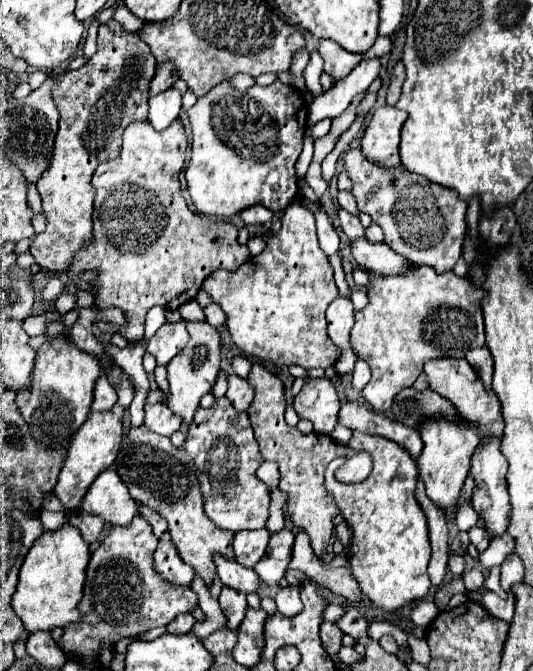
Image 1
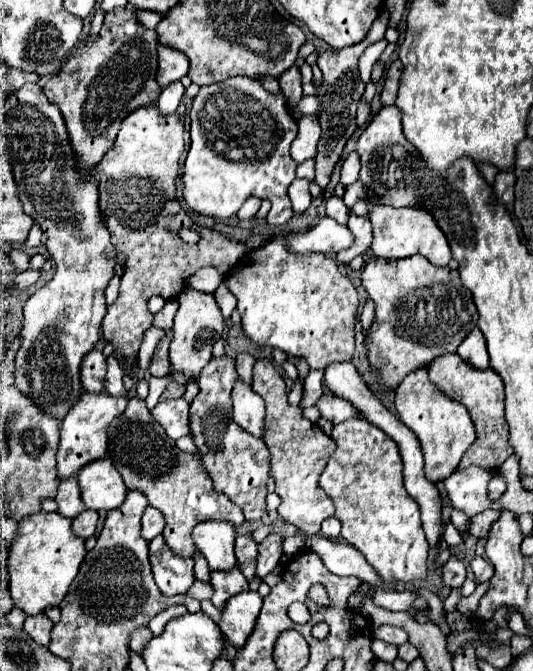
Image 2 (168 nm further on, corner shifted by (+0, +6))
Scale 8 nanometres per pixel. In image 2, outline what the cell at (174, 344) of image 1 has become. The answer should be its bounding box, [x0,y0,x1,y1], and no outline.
[149,331,173,377]

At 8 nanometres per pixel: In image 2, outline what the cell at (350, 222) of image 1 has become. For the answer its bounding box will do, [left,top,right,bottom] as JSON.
[325,195,347,225]

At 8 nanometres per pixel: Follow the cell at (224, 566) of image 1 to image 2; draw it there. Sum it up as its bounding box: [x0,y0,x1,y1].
[193,521,237,571]

